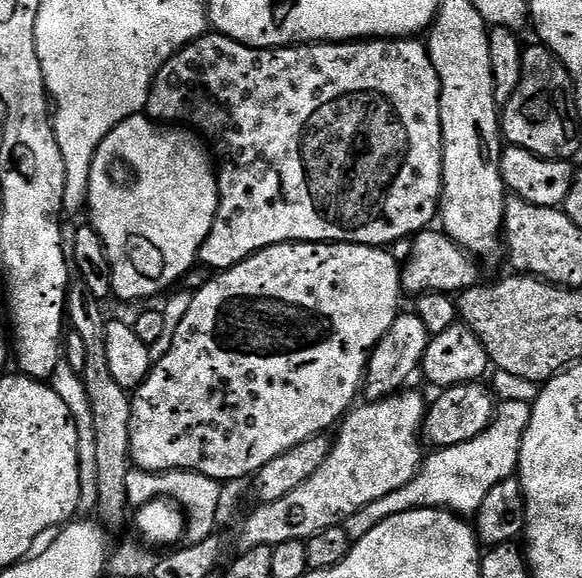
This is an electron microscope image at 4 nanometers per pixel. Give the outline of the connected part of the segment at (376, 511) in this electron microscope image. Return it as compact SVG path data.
M522 399L499 402L494 420L484 433L480 433L480 437L472 437L472 441L464 441L464 445L431 450L408 485L396 489L396 493L388 493L388 497L380 497L380 501L372 501L372 505L364 505L364 509L346 519L344 526L350 540L372 533L380 521L388 521L388 517L396 517L396 513L408 513L421 507L440 507L463 517L475 515L491 489L496 489L500 481L515 478L520 445L530 420L530 408L531 404Z

